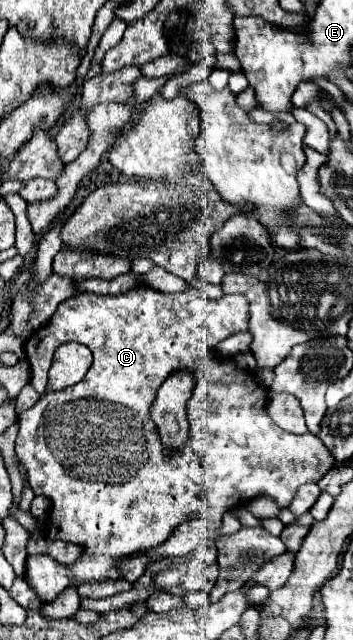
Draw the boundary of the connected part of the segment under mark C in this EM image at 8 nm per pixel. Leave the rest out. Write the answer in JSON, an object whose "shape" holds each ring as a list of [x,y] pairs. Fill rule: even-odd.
{"shape":[[[140,285],[140,287],[134,287],[122,295],[94,295],[94,293],[78,293],[74,299],[66,299],[66,303],[60,303],[56,313],[50,317],[50,321],[40,327],[38,331],[34,331],[26,343],[24,343],[24,351],[26,351],[26,357],[28,357],[28,363],[30,363],[30,385],[40,391],[40,401],[30,407],[28,411],[24,411],[20,417],[18,417],[18,425],[20,425],[20,431],[18,431],[18,437],[16,437],[16,457],[20,459],[22,467],[26,469],[26,477],[28,477],[28,483],[32,487],[32,491],[36,495],[42,495],[42,497],[48,497],[50,503],[52,503],[52,509],[50,509],[50,517],[48,521],[44,523],[44,537],[48,539],[60,539],[60,541],[68,541],[68,543],[78,543],[78,545],[84,545],[84,553],[80,555],[77,561],[72,566],[60,565],[50,556],[47,555],[31,555],[26,559],[26,573],[24,573],[24,579],[26,583],[30,585],[30,589],[36,593],[36,597],[42,601],[42,603],[50,603],[54,601],[64,589],[68,587],[80,587],[82,583],[88,583],[88,581],[116,581],[116,579],[122,579],[120,571],[118,571],[118,563],[120,559],[124,557],[132,557],[136,553],[146,553],[158,545],[162,545],[170,533],[174,531],[174,527],[178,527],[180,523],[188,521],[188,519],[194,519],[194,517],[212,517],[214,521],[222,521],[222,515],[236,507],[236,505],[246,505],[248,501],[252,501],[254,497],[262,497],[262,495],[268,495],[276,501],[276,505],[280,509],[288,507],[290,505],[290,499],[294,499],[294,493],[300,485],[306,485],[306,483],[318,483],[330,469],[336,467],[336,459],[334,455],[328,451],[328,447],[312,433],[304,433],[304,435],[294,435],[294,433],[288,433],[288,431],[282,431],[272,419],[270,415],[266,415],[266,395],[270,395],[270,391],[246,369],[240,369],[238,363],[232,359],[232,357],[226,357],[222,359],[218,355],[218,349],[216,349],[216,343],[220,343],[222,339],[234,335],[234,333],[242,333],[242,331],[248,331],[248,319],[250,319],[250,313],[248,313],[248,299],[244,295],[222,295],[220,299],[212,301],[208,297],[204,297],[198,289],[190,287],[186,291],[180,291],[180,293],[174,293],[174,295],[166,295],[162,291],[154,291],[152,287],[146,287],[146,285]],[[70,341],[76,341],[76,343],[82,343],[86,345],[92,355],[94,355],[94,363],[92,367],[88,369],[86,377],[68,387],[68,389],[62,389],[62,391],[54,391],[54,393],[46,393],[46,381],[48,381],[48,369],[52,365],[52,355],[54,351],[58,349],[58,345],[62,343],[70,343]],[[208,349],[208,356],[198,359],[200,357],[200,351],[206,351]],[[178,369],[186,369],[190,371],[195,378],[195,385],[192,391],[192,397],[188,401],[188,421],[190,421],[190,439],[192,439],[192,453],[196,455],[198,463],[174,463],[174,453],[168,453],[164,451],[164,447],[160,445],[160,437],[156,433],[156,427],[150,419],[150,407],[154,403],[154,395],[158,391],[158,387],[166,381],[166,377]]]}

